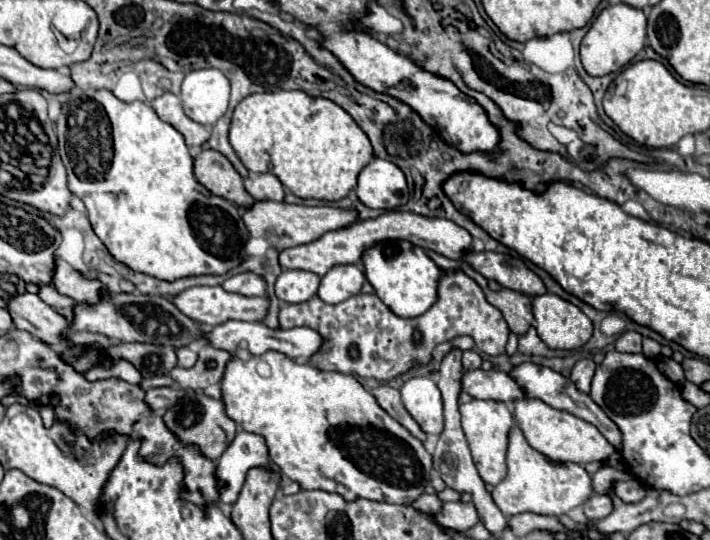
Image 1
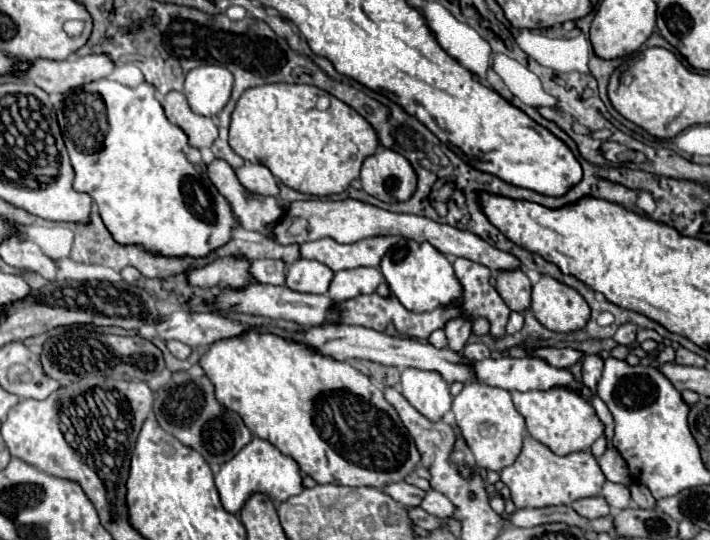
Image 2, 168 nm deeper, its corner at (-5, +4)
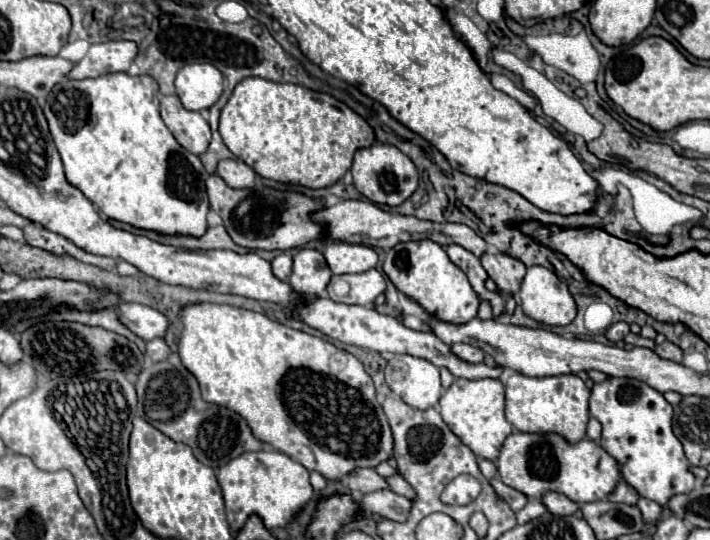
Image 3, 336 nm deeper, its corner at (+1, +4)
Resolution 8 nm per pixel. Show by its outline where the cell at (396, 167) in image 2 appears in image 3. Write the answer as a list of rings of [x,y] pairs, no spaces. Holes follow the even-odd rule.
[[[375,142],[369,148],[357,150],[351,172],[353,172],[355,188],[365,198],[369,198],[371,202],[377,202],[377,204],[387,204],[387,206],[397,206],[397,204],[405,202],[417,188],[417,180],[419,180],[415,164],[399,148],[381,144],[381,142]]]

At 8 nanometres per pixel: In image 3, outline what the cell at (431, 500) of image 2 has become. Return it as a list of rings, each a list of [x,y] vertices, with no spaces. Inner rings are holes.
[[[393,476],[393,478],[387,478],[389,482],[389,488],[401,496],[407,496],[409,500],[415,500],[415,490],[411,490],[411,484],[403,478],[403,476]]]

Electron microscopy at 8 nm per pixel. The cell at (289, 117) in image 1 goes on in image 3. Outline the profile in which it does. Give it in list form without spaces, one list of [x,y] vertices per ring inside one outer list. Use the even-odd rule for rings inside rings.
[[[245,78],[235,86],[229,102],[221,110],[219,132],[225,146],[259,176],[283,184],[299,184],[305,188],[327,188],[339,182],[351,168],[355,150],[367,148],[375,142],[373,128],[347,104],[335,100],[331,94],[315,92],[299,84],[281,84],[263,78]]]

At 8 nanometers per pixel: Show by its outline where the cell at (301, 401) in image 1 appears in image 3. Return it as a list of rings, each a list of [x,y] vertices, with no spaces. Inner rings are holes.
[[[193,304],[193,306],[187,306],[187,308],[181,310],[181,318],[183,318],[183,332],[181,332],[181,338],[179,338],[179,356],[181,356],[183,366],[187,370],[191,370],[191,374],[197,378],[197,382],[201,386],[203,400],[205,402],[215,402],[219,406],[227,406],[229,410],[235,410],[251,426],[251,432],[255,434],[257,440],[269,444],[273,450],[279,450],[279,452],[291,456],[293,460],[303,464],[307,470],[319,472],[325,480],[341,480],[347,474],[351,474],[355,468],[377,468],[381,462],[387,462],[389,458],[393,458],[393,434],[391,434],[389,422],[383,414],[383,408],[375,398],[373,380],[365,372],[363,364],[355,356],[351,356],[349,352],[339,350],[333,344],[329,344],[329,342],[325,342],[317,336],[299,332],[299,330],[283,326],[275,320],[269,320],[265,314],[235,308],[235,306],[227,306],[227,304]]]

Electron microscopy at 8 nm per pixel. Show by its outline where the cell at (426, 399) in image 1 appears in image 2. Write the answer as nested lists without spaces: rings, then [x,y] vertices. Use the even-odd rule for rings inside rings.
[[[403,368],[401,370],[401,394],[407,402],[419,410],[429,420],[437,422],[451,410],[449,384],[441,378],[439,372]]]

